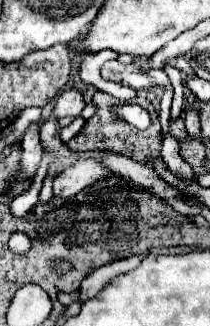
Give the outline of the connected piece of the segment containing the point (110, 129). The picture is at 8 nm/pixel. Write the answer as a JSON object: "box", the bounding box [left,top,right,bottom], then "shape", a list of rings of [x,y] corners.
{"box":[68,91,160,159],"shape":[[[98,91],[94,97],[92,97],[92,103],[96,105],[96,113],[86,121],[86,125],[82,127],[82,131],[68,143],[70,149],[74,151],[94,151],[94,149],[110,149],[110,151],[116,151],[120,155],[128,155],[132,159],[142,159],[142,153],[146,155],[146,159],[152,159],[152,157],[160,157],[160,122],[156,111],[148,111],[152,115],[152,125],[144,131],[132,127],[130,123],[122,121],[114,111],[112,107],[120,105],[118,99],[114,99],[112,95],[108,93],[102,93]]]}

